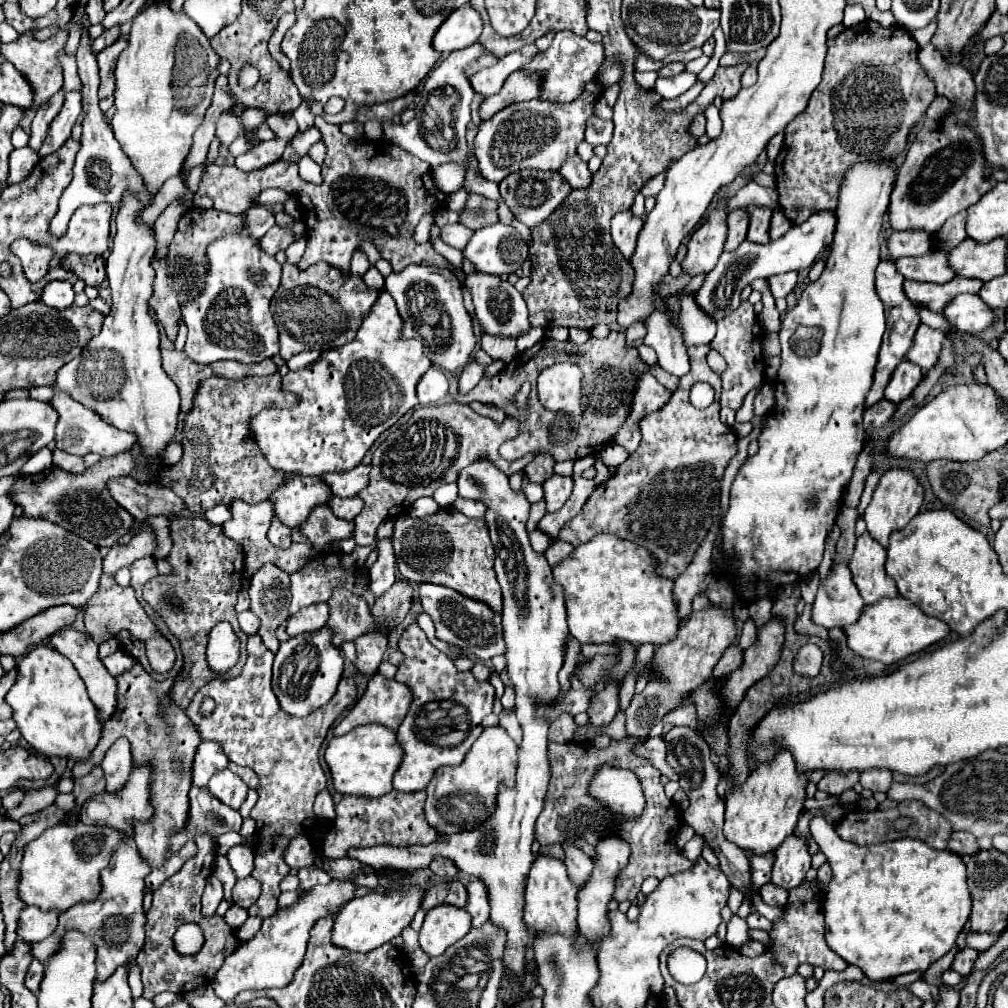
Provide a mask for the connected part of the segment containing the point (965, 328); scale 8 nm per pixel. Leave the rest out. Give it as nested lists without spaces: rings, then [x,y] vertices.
[[[961,294],[945,306],[947,320],[961,332],[983,332],[995,326],[995,312],[977,294]]]

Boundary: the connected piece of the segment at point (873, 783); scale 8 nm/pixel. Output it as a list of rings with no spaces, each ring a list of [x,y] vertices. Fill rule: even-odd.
[[[871,768],[871,770],[867,770],[867,772],[861,774],[861,786],[867,788],[867,790],[871,790],[871,792],[877,792],[877,790],[887,792],[891,780],[893,780],[891,772],[885,770],[885,768],[877,768],[877,770]]]

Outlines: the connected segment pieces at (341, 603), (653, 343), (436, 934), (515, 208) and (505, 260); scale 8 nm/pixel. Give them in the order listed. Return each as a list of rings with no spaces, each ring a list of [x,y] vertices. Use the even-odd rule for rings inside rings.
[[[333,590],[331,594],[331,612],[329,612],[329,626],[335,630],[333,644],[339,648],[343,642],[355,640],[368,630],[378,629],[381,624],[373,618],[369,604],[365,598],[347,592],[347,590]]]
[[[661,308],[653,316],[649,316],[645,328],[647,336],[643,338],[643,342],[657,352],[659,366],[677,378],[685,376],[689,372],[687,348],[681,340],[681,332],[677,332],[673,322],[661,312]]]
[[[443,904],[427,912],[423,928],[419,932],[419,944],[429,956],[441,956],[469,930],[471,930],[469,912]]]
[[[521,170],[521,172],[513,172],[505,180],[499,182],[499,190],[501,190],[501,196],[503,196],[505,204],[515,214],[515,218],[519,222],[523,222],[531,230],[541,226],[563,204],[563,200],[571,194],[569,182],[561,176],[561,172],[553,172],[553,170]]]
[[[497,222],[477,230],[465,246],[463,256],[471,260],[477,270],[509,276],[525,262],[529,248],[515,228]]]

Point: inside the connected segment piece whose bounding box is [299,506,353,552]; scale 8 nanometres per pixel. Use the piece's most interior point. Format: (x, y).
(323, 527)

